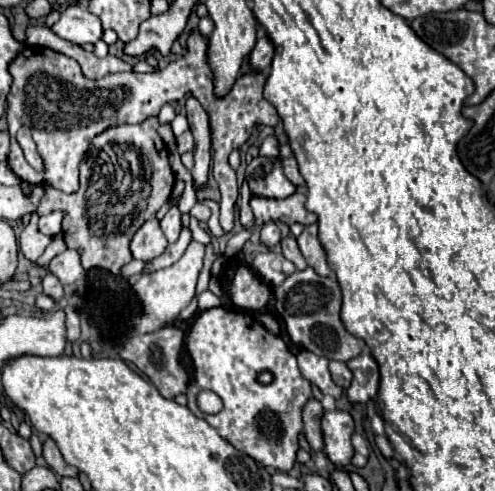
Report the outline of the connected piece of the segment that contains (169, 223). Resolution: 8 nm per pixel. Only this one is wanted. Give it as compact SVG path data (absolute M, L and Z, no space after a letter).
M177 206L169 208L169 212L161 220L161 230L163 230L163 234L165 234L165 238L169 242L175 242L179 238L179 232L181 232L181 214L179 214Z

